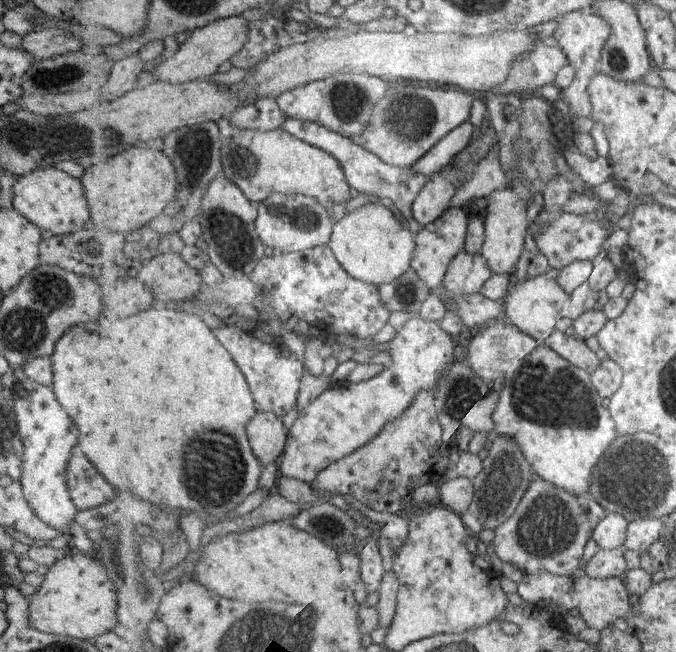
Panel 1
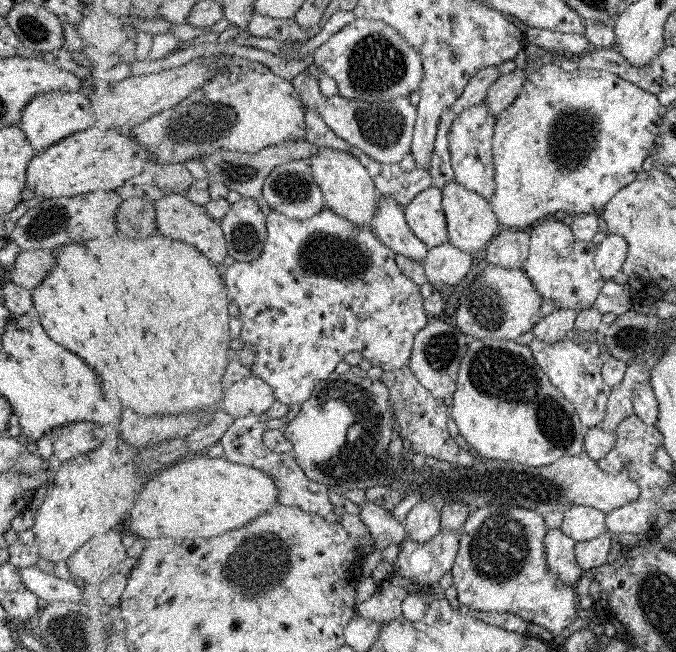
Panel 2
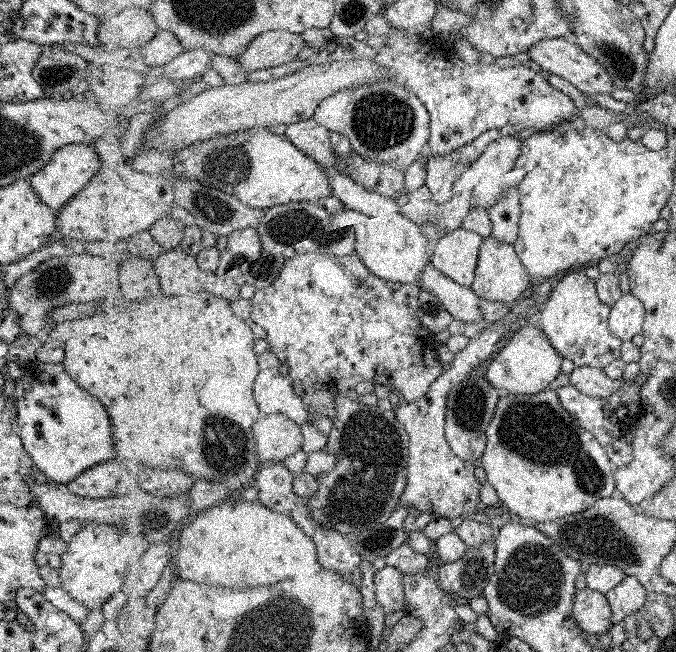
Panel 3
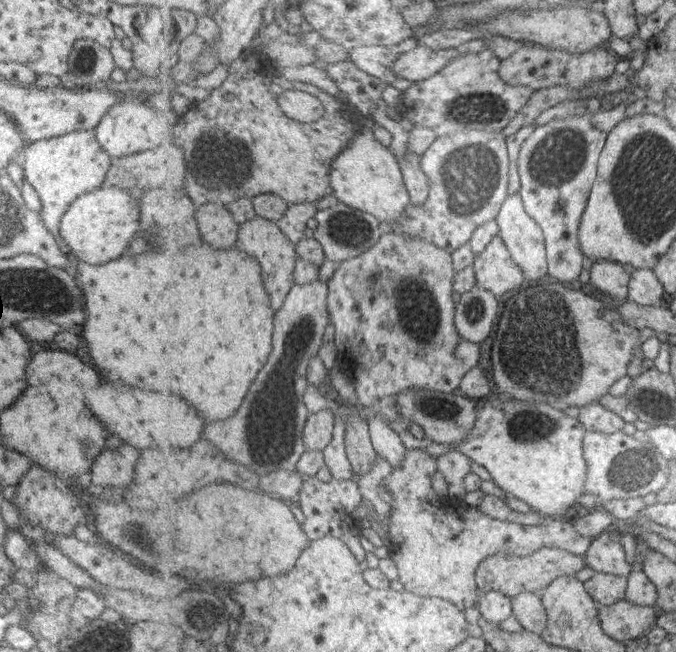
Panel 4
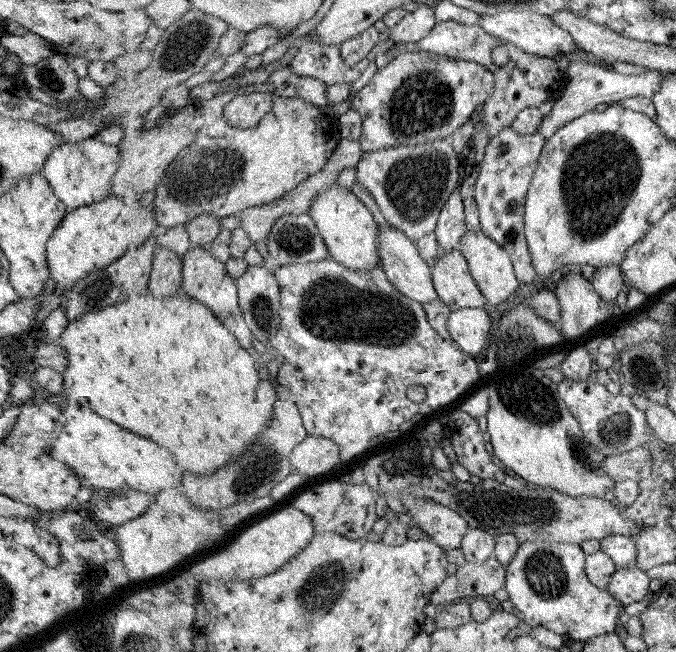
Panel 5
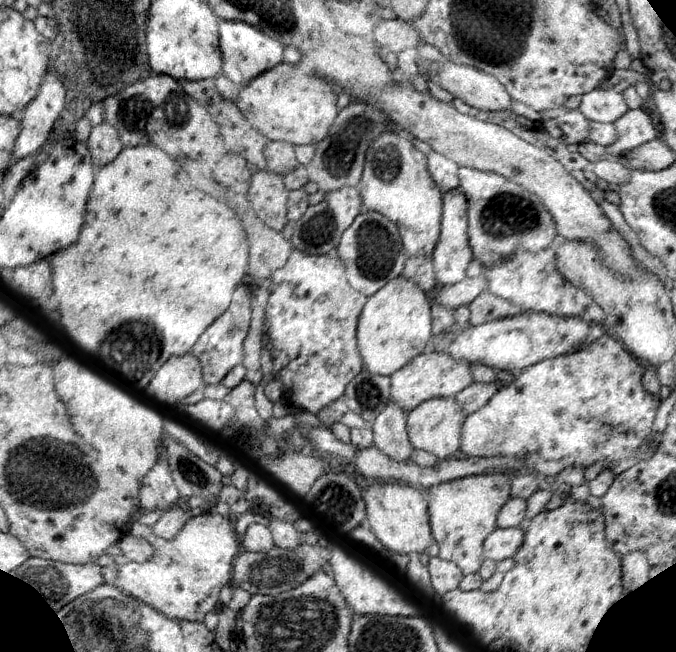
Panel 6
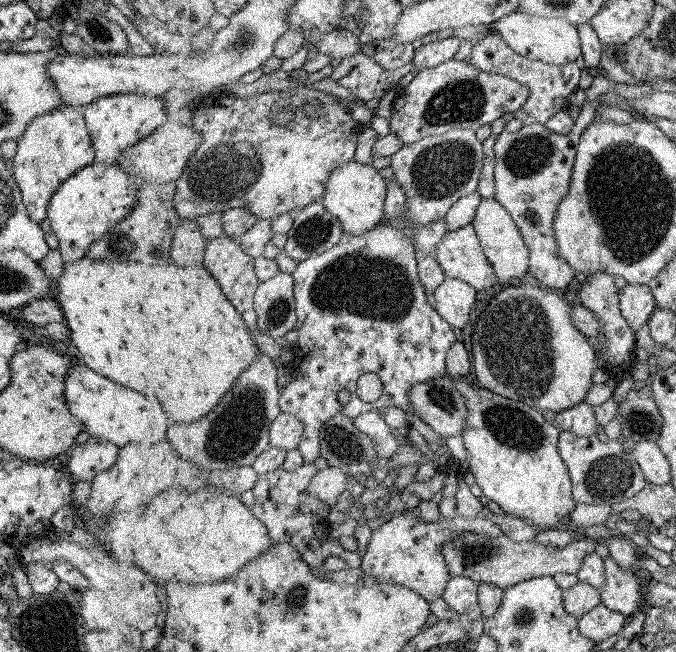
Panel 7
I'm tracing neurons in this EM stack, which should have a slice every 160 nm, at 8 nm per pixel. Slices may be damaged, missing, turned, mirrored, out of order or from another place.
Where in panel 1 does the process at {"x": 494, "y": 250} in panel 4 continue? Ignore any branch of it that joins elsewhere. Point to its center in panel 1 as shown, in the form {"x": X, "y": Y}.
{"x": 438, "y": 244}

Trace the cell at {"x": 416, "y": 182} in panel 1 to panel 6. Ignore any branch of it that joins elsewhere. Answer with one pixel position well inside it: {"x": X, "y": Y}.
{"x": 452, "y": 259}

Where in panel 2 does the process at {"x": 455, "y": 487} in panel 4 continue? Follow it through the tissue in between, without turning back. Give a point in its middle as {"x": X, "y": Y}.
{"x": 325, "y": 288}

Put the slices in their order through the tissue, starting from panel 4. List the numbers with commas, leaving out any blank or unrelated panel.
4, 7, 5, 2, 3, 6, 1

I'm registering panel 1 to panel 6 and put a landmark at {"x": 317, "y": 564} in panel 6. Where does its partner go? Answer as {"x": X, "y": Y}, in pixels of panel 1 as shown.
{"x": 510, "y": 472}

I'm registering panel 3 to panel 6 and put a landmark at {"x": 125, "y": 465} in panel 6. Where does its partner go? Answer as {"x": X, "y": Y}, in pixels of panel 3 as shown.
{"x": 311, "y": 590}

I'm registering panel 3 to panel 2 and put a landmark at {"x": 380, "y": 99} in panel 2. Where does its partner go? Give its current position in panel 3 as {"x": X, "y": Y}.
{"x": 392, "y": 149}

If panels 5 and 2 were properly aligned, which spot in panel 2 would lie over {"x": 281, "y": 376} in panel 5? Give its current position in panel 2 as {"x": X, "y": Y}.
{"x": 254, "y": 309}

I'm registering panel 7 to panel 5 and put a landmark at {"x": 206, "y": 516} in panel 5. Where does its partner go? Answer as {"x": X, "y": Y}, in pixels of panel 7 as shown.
{"x": 172, "y": 485}

